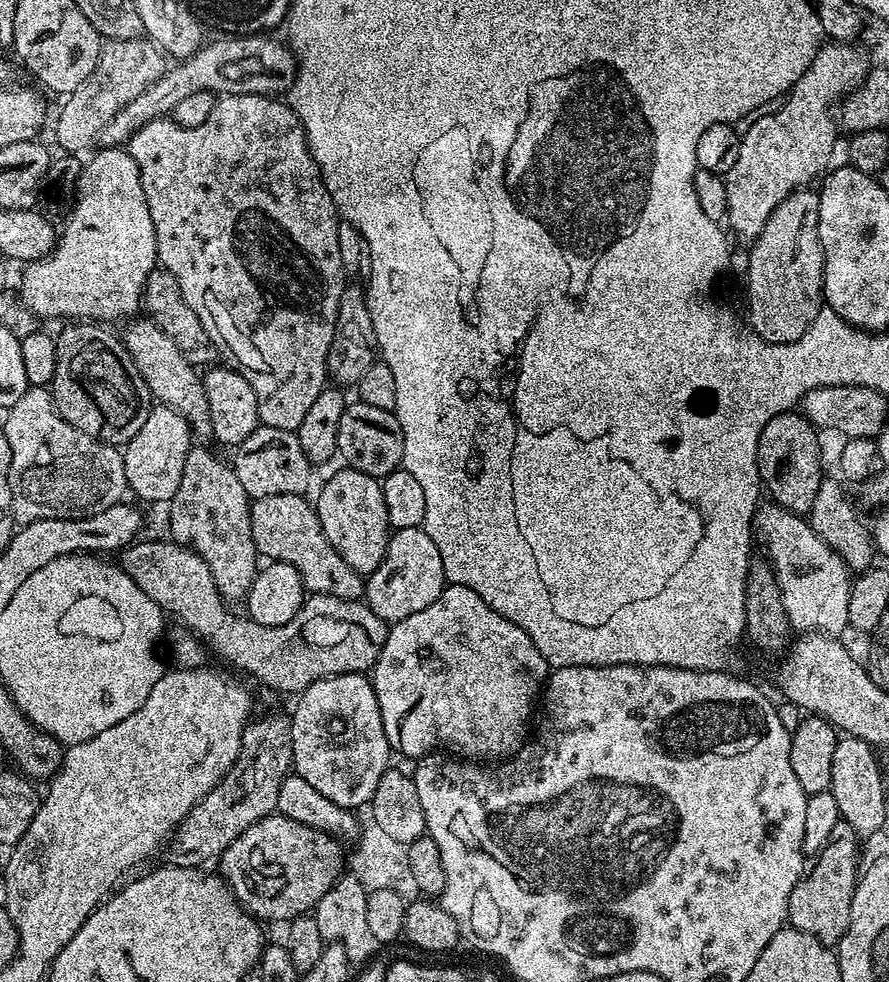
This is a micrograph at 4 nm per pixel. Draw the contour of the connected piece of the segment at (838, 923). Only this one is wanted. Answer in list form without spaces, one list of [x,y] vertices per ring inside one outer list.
[[[849,824],[834,826],[830,842],[815,857],[816,865],[790,890],[787,923],[806,934],[814,934],[824,944],[839,945],[850,926],[850,906],[854,898],[860,864],[861,837]]]

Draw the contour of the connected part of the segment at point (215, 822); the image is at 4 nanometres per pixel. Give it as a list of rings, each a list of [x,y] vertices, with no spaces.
[[[270,714],[258,721],[249,721],[247,727],[243,730],[243,750],[242,757],[236,760],[231,770],[222,777],[218,786],[210,790],[197,802],[190,810],[190,814],[176,829],[167,845],[168,852],[167,863],[177,868],[194,868],[197,866],[207,865],[207,860],[215,861],[221,852],[225,852],[254,822],[262,818],[273,815],[276,812],[276,803],[278,802],[278,790],[282,790],[282,782],[290,774],[293,760],[293,742],[291,717],[282,714]]]

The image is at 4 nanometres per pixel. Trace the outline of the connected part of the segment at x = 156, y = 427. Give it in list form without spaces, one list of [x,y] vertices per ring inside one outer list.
[[[153,406],[146,422],[142,422],[142,430],[138,430],[138,434],[134,434],[122,448],[128,492],[152,504],[171,502],[174,494],[178,494],[178,482],[182,482],[186,454],[193,447],[194,435],[187,418],[178,409]]]

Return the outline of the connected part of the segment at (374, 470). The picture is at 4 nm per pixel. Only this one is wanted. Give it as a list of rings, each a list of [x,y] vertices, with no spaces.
[[[359,402],[349,403],[342,414],[342,422],[338,422],[336,451],[347,467],[362,474],[377,478],[390,475],[404,463],[404,435],[395,411],[378,410],[378,406]]]

